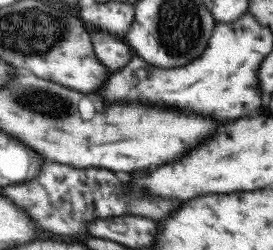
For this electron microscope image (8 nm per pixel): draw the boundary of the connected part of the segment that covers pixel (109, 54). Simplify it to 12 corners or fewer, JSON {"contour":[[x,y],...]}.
{"contour":[[91,29],[95,57],[107,71],[129,63],[129,47]]}

